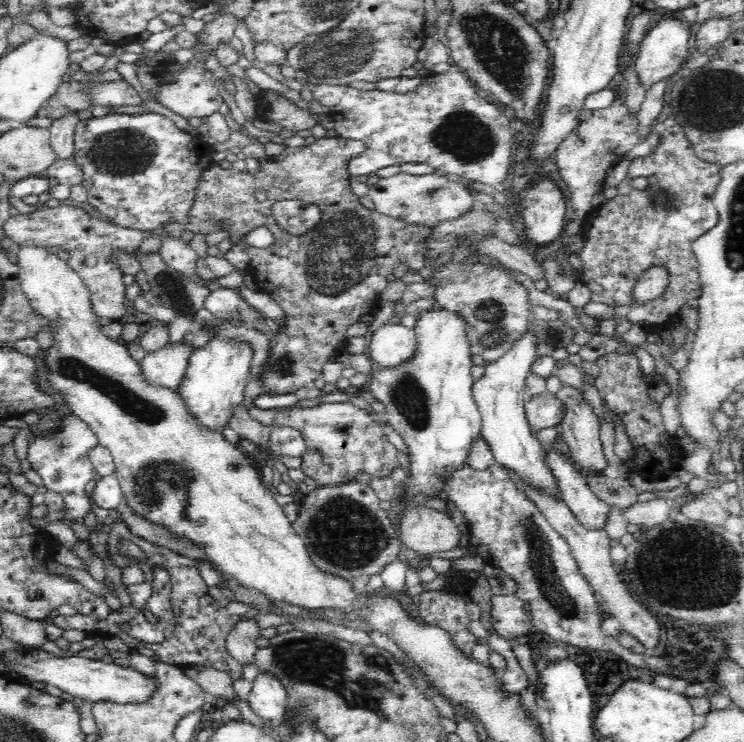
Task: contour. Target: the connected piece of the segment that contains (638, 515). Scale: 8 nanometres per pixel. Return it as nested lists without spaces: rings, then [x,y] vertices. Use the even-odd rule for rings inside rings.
[[[653,499],[647,502],[636,502],[625,510],[625,518],[630,524],[638,525],[642,529],[654,527],[669,521],[671,501]]]

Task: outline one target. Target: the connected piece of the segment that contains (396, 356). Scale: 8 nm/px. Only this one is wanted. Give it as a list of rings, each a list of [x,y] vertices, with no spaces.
[[[388,321],[371,334],[369,357],[377,366],[391,367],[407,361],[417,345],[415,330]]]

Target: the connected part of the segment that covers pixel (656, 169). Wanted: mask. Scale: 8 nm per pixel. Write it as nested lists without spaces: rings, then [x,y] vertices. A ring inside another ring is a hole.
[[[676,123],[674,126],[661,130],[658,148],[646,158],[631,160],[626,179],[616,187],[617,196],[608,199],[603,206],[593,211],[592,216],[586,218],[586,242],[576,252],[576,256],[582,260],[582,271],[578,273],[579,282],[590,289],[590,301],[602,302],[613,307],[629,306],[627,320],[631,324],[643,327],[668,323],[684,304],[694,304],[702,294],[702,283],[693,244],[720,222],[713,194],[721,182],[721,170],[722,166],[708,164],[694,154],[694,149],[680,124]],[[638,176],[643,176],[648,181],[648,186],[643,191],[634,190],[630,186],[630,182]],[[654,266],[665,268],[669,278],[668,284],[656,298],[640,303],[634,297],[632,290],[636,288],[638,280]]]

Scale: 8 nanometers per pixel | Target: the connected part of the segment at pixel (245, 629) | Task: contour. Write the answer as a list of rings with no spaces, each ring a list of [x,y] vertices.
[[[253,617],[234,619],[230,632],[225,638],[227,651],[234,661],[243,666],[255,662],[255,654],[259,649],[256,640],[260,629]]]

